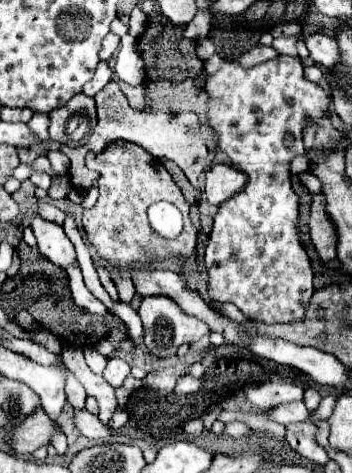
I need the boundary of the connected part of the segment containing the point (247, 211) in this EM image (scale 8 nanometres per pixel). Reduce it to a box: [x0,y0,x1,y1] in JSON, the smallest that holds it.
[200,57,330,323]

